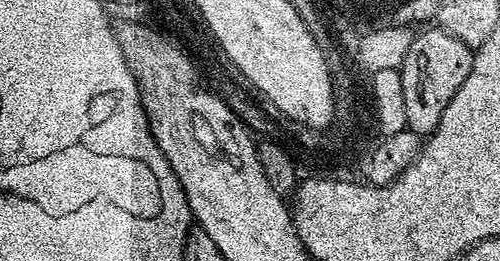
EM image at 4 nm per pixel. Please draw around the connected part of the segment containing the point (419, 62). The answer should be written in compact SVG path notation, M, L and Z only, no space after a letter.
M438 28L424 34L416 33L399 70L401 92L405 92L407 129L420 136L431 135L437 124L441 124L441 116L445 108L449 108L449 100L453 100L453 96L457 96L457 88L465 84L465 76L469 76L474 63L472 47L457 40L457 36L449 36L449 32Z

